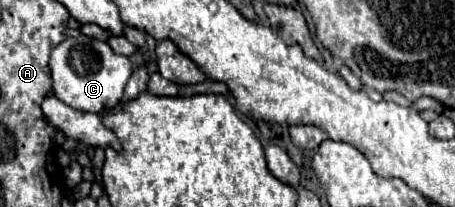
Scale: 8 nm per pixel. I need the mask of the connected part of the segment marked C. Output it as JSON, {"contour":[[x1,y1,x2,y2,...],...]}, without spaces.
{"contour":[[84,34,60,42,52,50,48,66,52,76,52,94,72,108,94,114,102,114,118,106,124,96,124,86,132,74,132,64,126,56,114,54,106,42]]}

